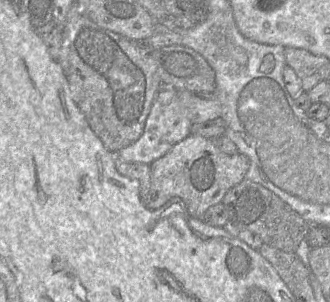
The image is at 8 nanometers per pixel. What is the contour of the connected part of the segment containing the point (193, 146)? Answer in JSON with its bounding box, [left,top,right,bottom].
[143,134,249,220]

